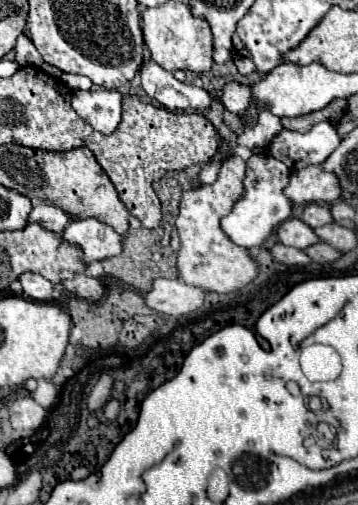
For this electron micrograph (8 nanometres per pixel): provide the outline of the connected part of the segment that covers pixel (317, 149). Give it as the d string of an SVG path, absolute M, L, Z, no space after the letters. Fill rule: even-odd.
M332 122L314 124L306 134L282 130L268 148L268 154L282 160L294 170L306 168L308 164L322 164L340 144L338 130Z

